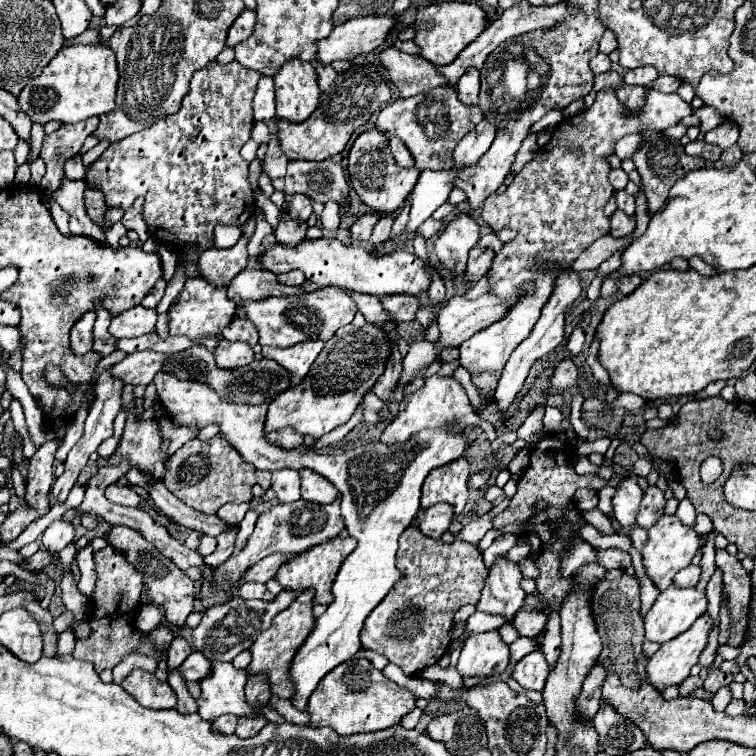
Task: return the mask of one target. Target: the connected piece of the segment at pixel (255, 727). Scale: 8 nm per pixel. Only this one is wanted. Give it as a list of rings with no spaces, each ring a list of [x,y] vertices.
[[[260,714],[260,716],[254,716],[254,718],[248,718],[248,716],[240,716],[238,718],[238,726],[236,726],[236,734],[238,736],[244,736],[244,738],[250,738],[254,734],[258,734],[264,726],[266,726],[266,718]]]

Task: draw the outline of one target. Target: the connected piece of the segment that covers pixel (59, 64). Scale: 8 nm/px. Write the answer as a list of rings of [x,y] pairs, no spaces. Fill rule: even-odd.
[[[76,44],[62,48],[52,58],[52,62],[44,66],[42,74],[26,88],[22,88],[18,94],[18,106],[34,124],[46,124],[50,120],[82,122],[90,116],[100,116],[114,108],[116,86],[118,68],[114,50],[110,46]]]

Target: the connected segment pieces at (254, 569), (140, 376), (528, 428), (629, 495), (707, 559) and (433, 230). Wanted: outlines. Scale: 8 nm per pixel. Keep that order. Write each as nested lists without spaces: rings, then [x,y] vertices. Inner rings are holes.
[[[270,554],[270,556],[266,556],[264,560],[260,560],[258,564],[254,564],[254,566],[250,566],[244,574],[242,574],[242,578],[238,580],[238,584],[236,584],[236,588],[240,588],[242,584],[246,584],[246,582],[268,582],[272,576],[274,576],[274,572],[278,570],[278,564],[284,564],[286,560],[290,560],[290,554],[286,556],[286,554]]]
[[[144,350],[144,352],[132,352],[122,362],[114,364],[110,368],[110,374],[114,378],[120,378],[124,384],[150,384],[156,372],[160,372],[164,364],[164,354]]]
[[[546,405],[534,409],[528,418],[524,420],[524,424],[518,428],[518,438],[522,440],[530,440],[532,434],[540,432],[543,429],[543,416]]]
[[[630,478],[622,480],[622,484],[620,484],[620,488],[618,488],[618,492],[614,494],[614,500],[612,500],[614,516],[622,526],[636,524],[636,516],[638,516],[638,510],[640,510],[642,496],[644,496],[644,492],[634,480],[630,480]]]
[[[715,530],[707,534],[707,543],[702,548],[702,558],[700,561],[700,566],[702,569],[701,577],[696,589],[705,592],[707,584],[716,570],[715,564],[715,538],[717,532]]]
[[[430,218],[430,220],[426,220],[426,222],[418,228],[418,234],[420,234],[420,236],[424,236],[424,238],[428,240],[430,236],[438,234],[438,230],[440,230],[440,228],[442,228],[442,220],[432,220],[432,218]]]

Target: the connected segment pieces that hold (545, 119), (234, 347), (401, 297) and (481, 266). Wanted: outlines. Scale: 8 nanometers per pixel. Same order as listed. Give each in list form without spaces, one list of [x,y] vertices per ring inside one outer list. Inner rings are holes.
[[[551,110],[546,115],[544,115],[541,120],[536,122],[532,128],[530,129],[530,133],[532,132],[539,132],[543,129],[548,128],[548,126],[556,126],[560,124],[564,119],[563,114],[560,110]]]
[[[222,338],[214,350],[214,358],[220,368],[238,368],[254,360],[254,350],[246,342],[230,342]]]
[[[388,294],[380,296],[380,304],[390,320],[414,320],[420,304],[414,296],[410,294]]]
[[[472,248],[468,254],[468,264],[466,264],[466,272],[464,272],[464,284],[466,286],[474,286],[484,274],[486,268],[490,268],[490,260],[492,260],[492,250],[490,248]]]

